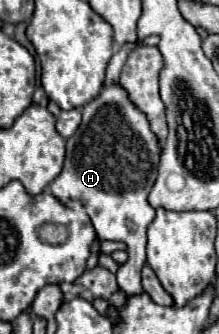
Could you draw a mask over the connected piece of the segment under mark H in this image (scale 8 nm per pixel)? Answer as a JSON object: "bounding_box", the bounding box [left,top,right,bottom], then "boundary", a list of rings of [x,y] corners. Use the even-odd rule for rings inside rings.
{"bounding_box":[50,83,160,295],"boundary":[[[112,83],[102,89],[102,93],[92,99],[84,109],[82,109],[82,125],[78,131],[66,139],[66,163],[62,173],[52,181],[50,191],[64,201],[66,205],[86,205],[94,207],[98,211],[92,211],[92,223],[96,227],[98,239],[106,241],[124,241],[128,245],[128,261],[120,267],[116,273],[118,285],[122,291],[128,295],[138,295],[142,293],[142,267],[146,263],[146,229],[154,219],[154,209],[148,203],[148,193],[154,187],[156,173],[158,173],[158,161],[160,161],[160,147],[158,147],[158,137],[150,129],[148,117],[130,101],[126,89],[122,85]]]}

